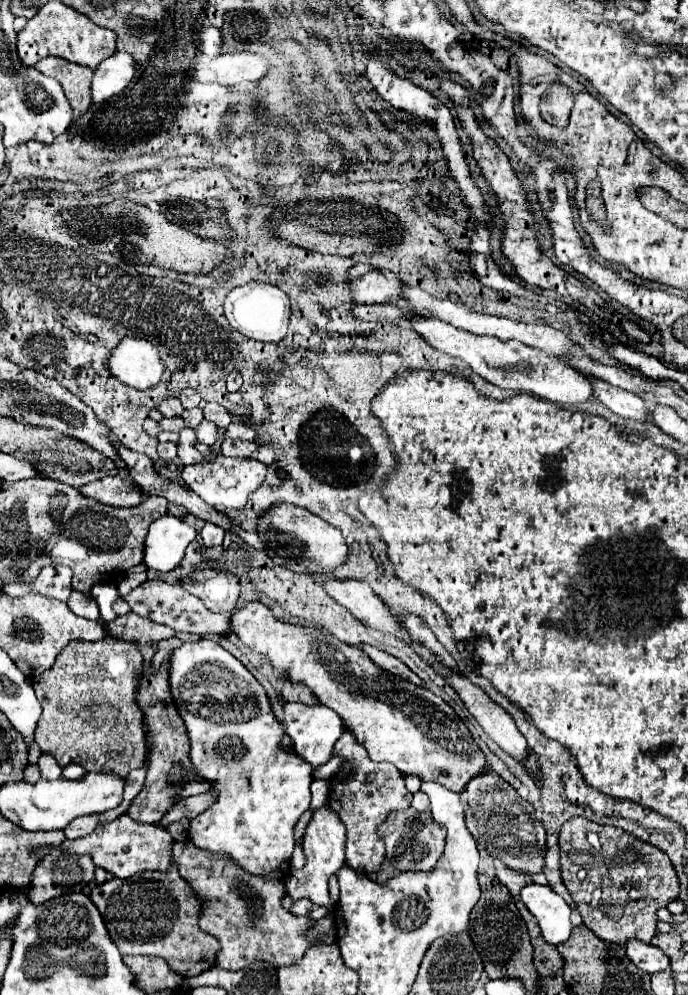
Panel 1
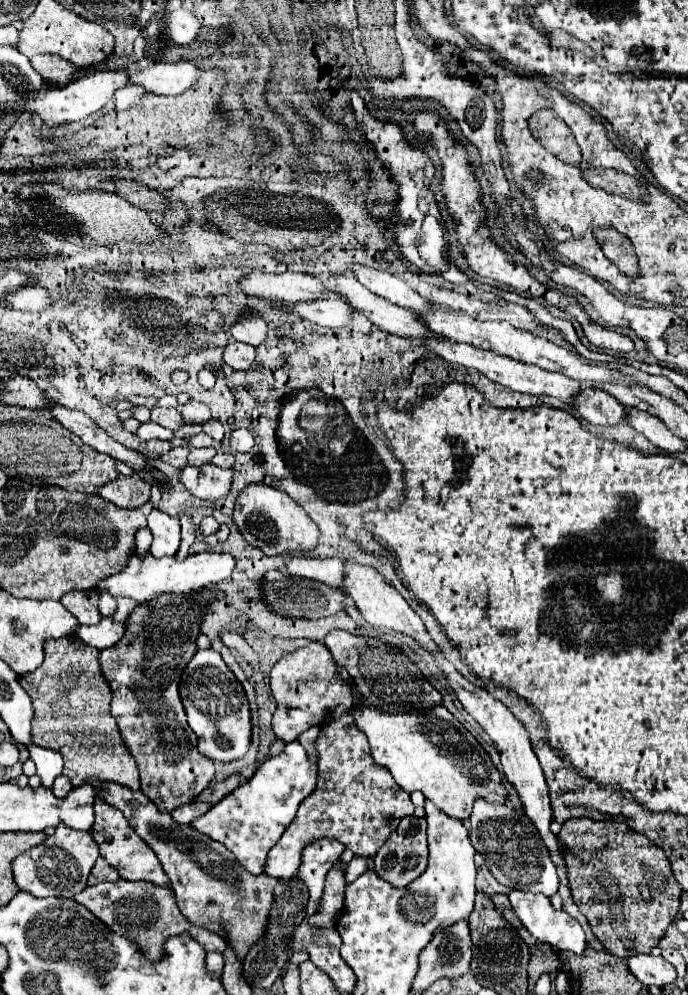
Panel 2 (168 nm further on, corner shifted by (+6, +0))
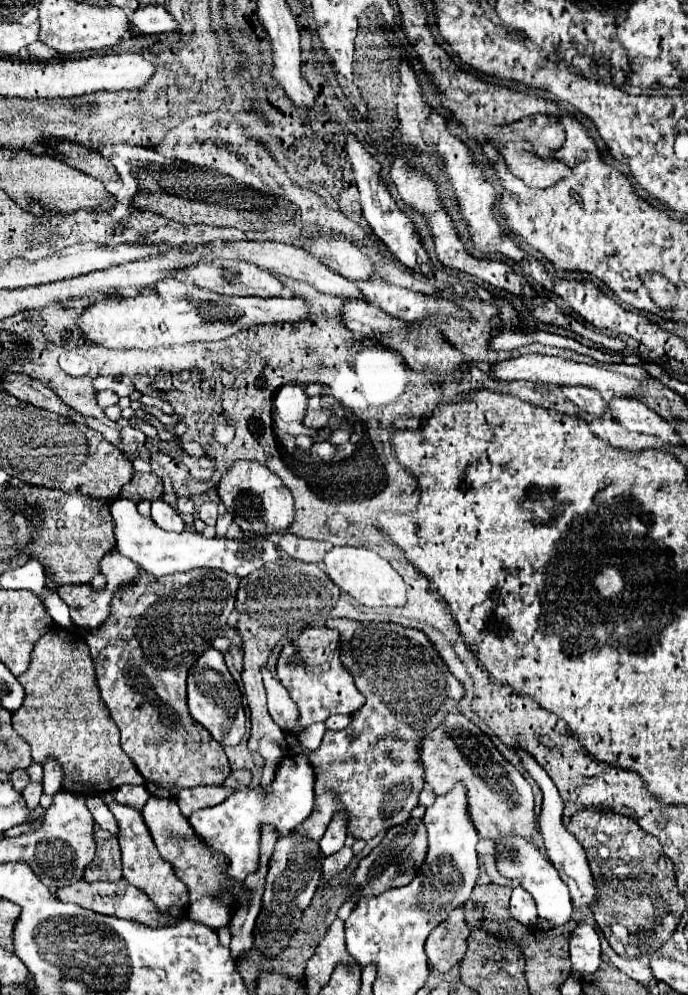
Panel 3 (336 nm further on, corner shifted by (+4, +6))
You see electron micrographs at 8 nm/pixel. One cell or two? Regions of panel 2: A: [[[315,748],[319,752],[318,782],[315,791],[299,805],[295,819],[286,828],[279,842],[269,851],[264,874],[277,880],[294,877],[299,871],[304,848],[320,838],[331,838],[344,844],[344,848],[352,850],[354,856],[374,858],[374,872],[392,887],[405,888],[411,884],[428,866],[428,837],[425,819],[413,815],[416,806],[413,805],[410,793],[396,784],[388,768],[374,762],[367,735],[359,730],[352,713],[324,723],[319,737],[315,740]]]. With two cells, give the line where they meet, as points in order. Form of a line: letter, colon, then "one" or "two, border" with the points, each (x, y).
A: two, border (413, 816), (405, 816), (398, 823), (374, 854), (374, 857)

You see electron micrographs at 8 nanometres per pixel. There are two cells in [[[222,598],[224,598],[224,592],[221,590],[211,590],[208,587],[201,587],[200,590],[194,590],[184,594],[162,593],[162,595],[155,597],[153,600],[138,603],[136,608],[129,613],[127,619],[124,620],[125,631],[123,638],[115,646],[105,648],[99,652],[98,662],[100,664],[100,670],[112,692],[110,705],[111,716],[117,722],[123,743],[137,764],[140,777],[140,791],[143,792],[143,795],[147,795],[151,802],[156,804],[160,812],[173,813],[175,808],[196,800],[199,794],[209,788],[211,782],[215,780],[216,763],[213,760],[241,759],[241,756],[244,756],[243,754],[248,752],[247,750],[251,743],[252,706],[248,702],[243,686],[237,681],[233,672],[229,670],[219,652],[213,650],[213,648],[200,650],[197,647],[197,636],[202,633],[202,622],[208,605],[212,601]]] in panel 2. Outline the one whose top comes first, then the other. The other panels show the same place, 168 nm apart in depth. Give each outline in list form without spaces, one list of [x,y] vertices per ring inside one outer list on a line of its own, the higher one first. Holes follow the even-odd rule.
[[[201,587],[184,594],[162,593],[153,600],[138,603],[127,616],[123,638],[99,652],[103,678],[112,692],[110,713],[117,722],[119,733],[131,757],[135,759],[140,777],[140,791],[156,804],[160,812],[173,813],[175,808],[193,802],[215,780],[215,762],[197,749],[198,738],[188,724],[185,707],[179,694],[184,669],[198,652],[197,636],[202,633],[206,609],[212,601],[224,598],[221,590]]]
[[[213,648],[198,649],[181,675],[179,694],[188,724],[198,738],[197,749],[203,756],[211,760],[238,760],[248,752],[252,739],[252,706],[219,652]]]

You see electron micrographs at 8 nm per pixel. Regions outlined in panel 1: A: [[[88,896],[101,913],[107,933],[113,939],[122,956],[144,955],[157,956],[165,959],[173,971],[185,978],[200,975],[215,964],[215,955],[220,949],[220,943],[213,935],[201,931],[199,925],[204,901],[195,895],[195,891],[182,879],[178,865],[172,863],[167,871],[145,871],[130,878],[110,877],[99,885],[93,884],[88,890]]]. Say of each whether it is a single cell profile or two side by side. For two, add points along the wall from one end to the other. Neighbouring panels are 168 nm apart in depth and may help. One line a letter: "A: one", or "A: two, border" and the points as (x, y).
A: one

